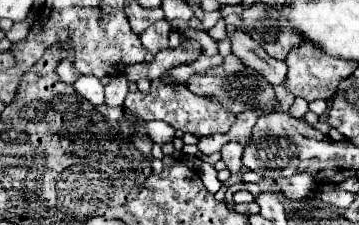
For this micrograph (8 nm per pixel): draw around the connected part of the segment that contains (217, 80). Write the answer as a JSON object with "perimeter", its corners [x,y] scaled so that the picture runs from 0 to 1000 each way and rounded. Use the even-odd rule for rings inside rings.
{"perimeter":[[[649,240],[627,249],[621,284],[604,302],[588,302],[577,329],[538,329],[521,356],[521,391],[554,427],[599,427],[627,480],[643,480],[643,498],[655,498],[655,507],[666,507],[688,480],[733,480],[738,498],[755,498],[772,471],[755,373],[721,320],[677,293]]]}

